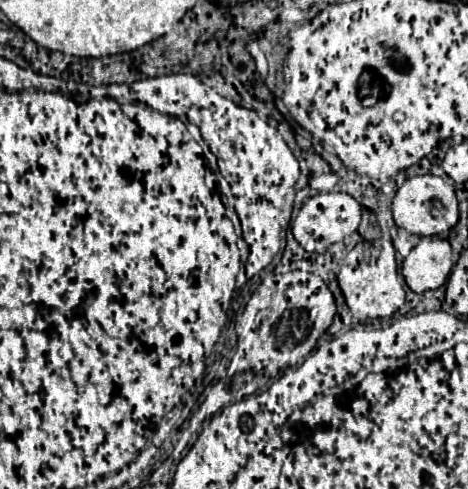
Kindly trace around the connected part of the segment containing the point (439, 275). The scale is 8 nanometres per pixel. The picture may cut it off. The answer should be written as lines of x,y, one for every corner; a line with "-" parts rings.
426,236
416,248
404,258
402,274
412,292
422,294
444,284
452,270
452,248
450,242
438,236

